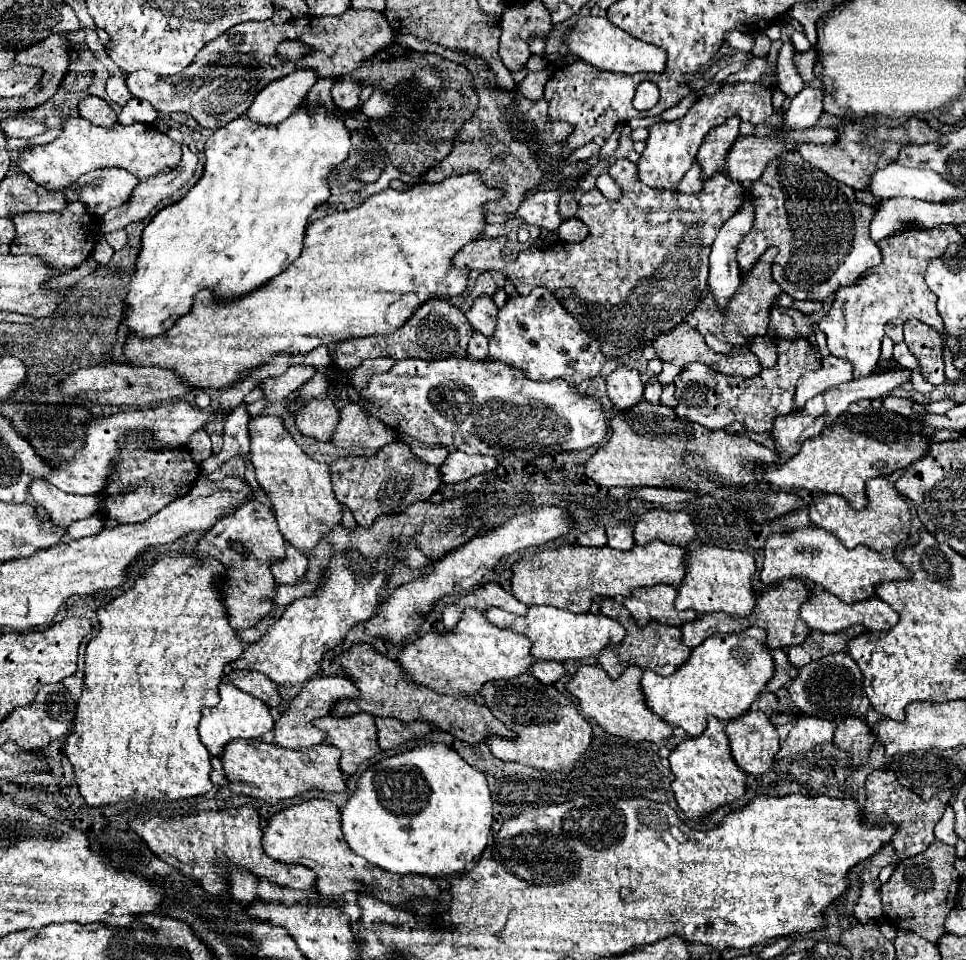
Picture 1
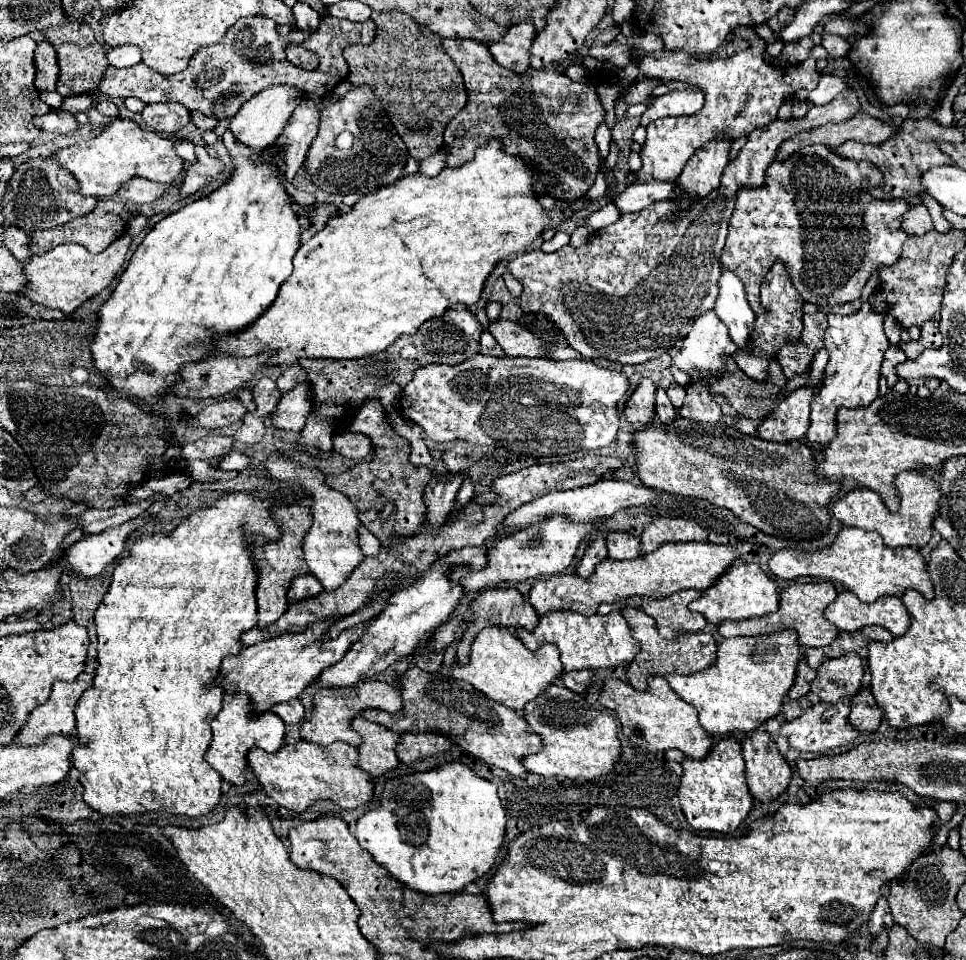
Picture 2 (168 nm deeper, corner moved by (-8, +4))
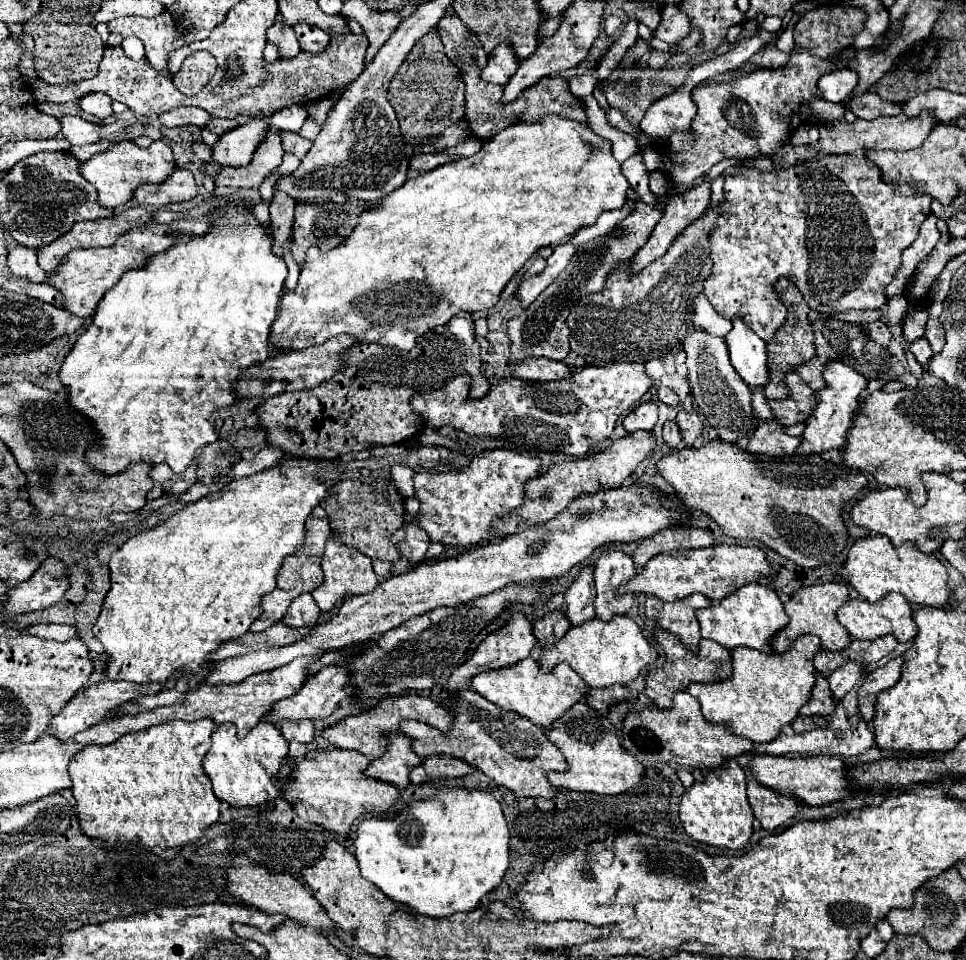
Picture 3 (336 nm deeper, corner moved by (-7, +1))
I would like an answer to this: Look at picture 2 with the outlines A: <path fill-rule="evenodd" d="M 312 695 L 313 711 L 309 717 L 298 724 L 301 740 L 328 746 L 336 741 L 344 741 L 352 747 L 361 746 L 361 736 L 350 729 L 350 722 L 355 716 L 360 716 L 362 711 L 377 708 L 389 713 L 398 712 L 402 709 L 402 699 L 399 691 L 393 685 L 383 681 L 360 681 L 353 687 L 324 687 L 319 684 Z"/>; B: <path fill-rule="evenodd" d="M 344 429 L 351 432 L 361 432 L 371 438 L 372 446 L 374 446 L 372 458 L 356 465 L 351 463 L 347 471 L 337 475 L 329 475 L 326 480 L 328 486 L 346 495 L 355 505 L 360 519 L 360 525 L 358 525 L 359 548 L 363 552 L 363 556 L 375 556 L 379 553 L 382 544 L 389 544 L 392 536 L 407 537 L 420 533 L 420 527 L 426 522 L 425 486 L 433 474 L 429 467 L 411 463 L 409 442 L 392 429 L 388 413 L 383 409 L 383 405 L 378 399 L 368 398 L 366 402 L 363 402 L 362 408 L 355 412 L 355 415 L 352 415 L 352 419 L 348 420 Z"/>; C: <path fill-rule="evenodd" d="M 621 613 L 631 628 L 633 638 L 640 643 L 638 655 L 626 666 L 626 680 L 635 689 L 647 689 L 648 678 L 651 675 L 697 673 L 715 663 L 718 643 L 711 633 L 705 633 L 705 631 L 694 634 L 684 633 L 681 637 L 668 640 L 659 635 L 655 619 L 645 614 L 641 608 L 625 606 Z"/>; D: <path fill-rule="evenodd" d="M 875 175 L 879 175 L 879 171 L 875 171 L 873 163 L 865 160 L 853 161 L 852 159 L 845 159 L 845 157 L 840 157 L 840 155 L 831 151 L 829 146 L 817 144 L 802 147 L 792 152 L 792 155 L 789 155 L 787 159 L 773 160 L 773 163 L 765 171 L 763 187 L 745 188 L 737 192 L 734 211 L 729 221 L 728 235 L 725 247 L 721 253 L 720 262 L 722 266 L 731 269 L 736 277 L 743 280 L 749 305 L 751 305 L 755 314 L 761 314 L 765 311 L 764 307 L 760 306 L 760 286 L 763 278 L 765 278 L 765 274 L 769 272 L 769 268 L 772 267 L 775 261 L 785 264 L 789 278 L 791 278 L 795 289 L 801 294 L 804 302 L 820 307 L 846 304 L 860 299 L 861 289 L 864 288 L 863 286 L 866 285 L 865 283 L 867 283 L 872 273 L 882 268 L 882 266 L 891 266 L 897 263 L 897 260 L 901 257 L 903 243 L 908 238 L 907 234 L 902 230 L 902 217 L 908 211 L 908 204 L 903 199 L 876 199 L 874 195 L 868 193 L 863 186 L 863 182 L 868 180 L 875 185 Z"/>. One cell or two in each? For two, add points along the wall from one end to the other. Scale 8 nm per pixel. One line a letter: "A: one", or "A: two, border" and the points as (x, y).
A: one
B: two, border (360, 524), (371, 533), (382, 543)
C: one
D: one

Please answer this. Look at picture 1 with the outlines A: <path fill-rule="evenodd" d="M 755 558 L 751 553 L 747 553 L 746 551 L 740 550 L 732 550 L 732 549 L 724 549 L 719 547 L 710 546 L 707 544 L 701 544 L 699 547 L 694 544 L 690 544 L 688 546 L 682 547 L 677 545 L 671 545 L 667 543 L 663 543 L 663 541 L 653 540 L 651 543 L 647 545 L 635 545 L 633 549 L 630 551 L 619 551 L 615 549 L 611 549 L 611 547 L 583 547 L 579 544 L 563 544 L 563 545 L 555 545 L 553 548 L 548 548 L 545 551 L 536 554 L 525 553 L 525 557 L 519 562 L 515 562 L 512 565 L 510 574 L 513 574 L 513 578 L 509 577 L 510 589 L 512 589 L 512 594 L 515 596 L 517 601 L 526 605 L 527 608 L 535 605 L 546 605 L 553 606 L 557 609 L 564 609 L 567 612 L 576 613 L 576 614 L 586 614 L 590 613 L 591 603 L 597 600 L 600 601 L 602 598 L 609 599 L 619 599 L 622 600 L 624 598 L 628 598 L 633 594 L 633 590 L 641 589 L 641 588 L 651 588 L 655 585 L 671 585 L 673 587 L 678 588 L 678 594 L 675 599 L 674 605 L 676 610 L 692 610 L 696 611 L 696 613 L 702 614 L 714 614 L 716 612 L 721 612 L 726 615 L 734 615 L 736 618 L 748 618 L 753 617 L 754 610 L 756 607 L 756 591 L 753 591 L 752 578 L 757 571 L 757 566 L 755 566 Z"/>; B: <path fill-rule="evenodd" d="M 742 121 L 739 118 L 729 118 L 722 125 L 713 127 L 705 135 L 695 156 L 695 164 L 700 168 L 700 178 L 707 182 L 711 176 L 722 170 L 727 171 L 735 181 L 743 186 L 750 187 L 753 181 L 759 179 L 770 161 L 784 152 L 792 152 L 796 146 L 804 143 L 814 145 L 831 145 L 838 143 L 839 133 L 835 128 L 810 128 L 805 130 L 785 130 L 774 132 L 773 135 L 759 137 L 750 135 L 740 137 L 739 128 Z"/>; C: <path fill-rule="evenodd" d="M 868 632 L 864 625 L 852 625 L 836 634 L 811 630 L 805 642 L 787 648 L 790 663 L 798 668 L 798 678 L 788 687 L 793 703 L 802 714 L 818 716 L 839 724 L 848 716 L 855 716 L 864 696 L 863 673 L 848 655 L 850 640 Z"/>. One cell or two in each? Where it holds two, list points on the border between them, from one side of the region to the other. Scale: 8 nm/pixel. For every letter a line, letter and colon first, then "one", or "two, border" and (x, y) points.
A: two, border (688, 546), (685, 560), (686, 573), (678, 588)
B: two, border (739, 135), (727, 153), (726, 161), (723, 164), (724, 169)
C: two, border (847, 654), (844, 651), (826, 654), (798, 668)

